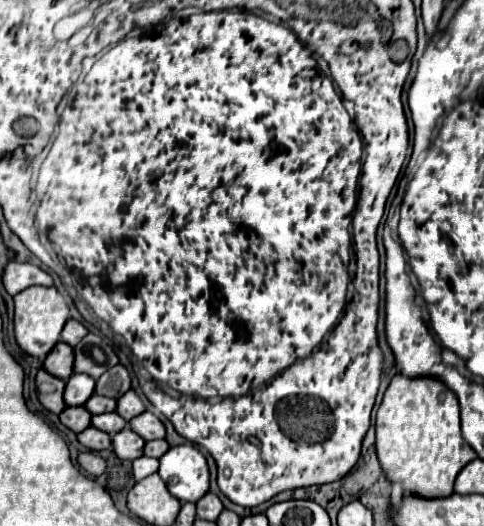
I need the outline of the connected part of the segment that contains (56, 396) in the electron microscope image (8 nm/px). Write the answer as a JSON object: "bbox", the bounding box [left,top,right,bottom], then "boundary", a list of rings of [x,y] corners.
{"bbox":[36,369,66,413],"boundary":[[[44,369],[38,371],[36,375],[36,393],[38,393],[38,401],[52,413],[60,413],[66,405],[62,399],[62,391],[64,391],[64,381],[56,379],[52,375],[48,375]]]}

